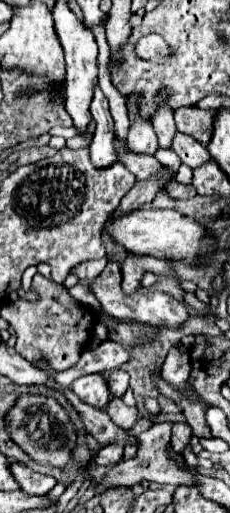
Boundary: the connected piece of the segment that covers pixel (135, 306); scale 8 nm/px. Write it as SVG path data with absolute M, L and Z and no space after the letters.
M109 260L105 270L97 276L97 280L93 282L93 292L95 292L97 300L101 302L101 306L105 308L105 312L119 318L119 320L139 320L139 322L147 322L153 326L183 328L187 318L189 318L185 304L171 298L169 294L155 292L155 290L137 290L131 296L123 294L123 290L121 290L121 268L115 260Z

